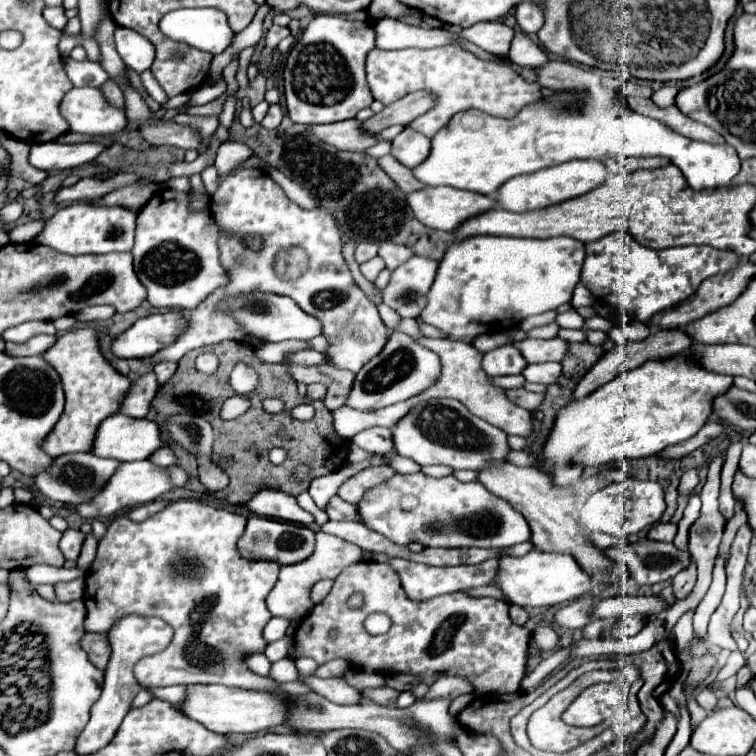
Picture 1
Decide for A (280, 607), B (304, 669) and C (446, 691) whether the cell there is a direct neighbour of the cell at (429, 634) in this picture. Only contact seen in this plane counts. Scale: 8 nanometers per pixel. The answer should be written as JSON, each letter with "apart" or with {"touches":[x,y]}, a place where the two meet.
{"A":{"touches":[346,568]},"B":{"touches":[308,657]},"C":{"touches":[455,674]}}

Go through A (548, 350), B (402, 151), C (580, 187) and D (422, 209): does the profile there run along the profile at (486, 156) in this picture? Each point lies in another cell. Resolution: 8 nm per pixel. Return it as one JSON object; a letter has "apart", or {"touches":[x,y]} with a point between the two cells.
{"A":"apart","B":{"touches":[426,156]},"C":{"touches":[544,168]},"D":{"touches":[459,189]}}

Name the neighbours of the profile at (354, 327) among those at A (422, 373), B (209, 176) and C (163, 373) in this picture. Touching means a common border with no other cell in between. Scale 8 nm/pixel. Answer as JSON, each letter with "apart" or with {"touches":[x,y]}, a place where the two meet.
{"A":{"touches":[376,354]},"B":{"touches":[218,179]},"C":{"touches":[166,360]}}

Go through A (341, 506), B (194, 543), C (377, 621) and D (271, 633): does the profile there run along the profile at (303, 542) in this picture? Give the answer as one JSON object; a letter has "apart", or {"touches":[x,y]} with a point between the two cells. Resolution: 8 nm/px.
{"A":"apart","B":{"touches":[246,557]},"C":"apart","D":"apart"}

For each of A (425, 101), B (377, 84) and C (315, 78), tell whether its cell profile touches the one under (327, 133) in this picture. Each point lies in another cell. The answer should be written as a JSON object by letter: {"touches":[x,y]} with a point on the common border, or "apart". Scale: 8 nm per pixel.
{"A":{"touches":[367,132]},"B":"apart","C":{"touches":[332,122]}}

